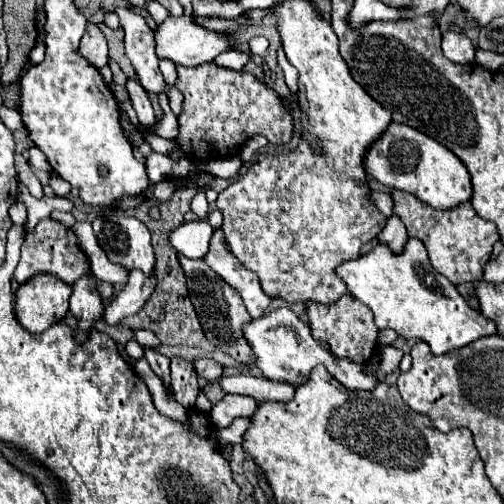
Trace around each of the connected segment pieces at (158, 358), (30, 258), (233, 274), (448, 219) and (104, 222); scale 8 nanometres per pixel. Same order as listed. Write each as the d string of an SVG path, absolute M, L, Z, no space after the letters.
M144 349L144 359L150 363L152 371L164 379L164 383L170 387L170 371L168 371L168 365L170 365L170 359L164 357L162 353L154 351L154 349Z
M48 217L48 219L40 221L34 227L34 231L28 233L28 239L24 241L24 247L22 247L20 263L14 271L14 279L18 283L24 283L28 277L34 277L36 273L50 273L50 275L60 277L68 285L74 285L74 281L80 279L82 275L86 275L88 271L90 271L88 259L80 251L78 243L76 243L76 235L72 233L72 229L68 229L66 225L62 225L62 223Z
M222 227L214 231L212 241L210 241L210 251L204 257L204 263L210 265L210 269L216 271L244 299L244 305L252 319L262 317L264 311L274 301L274 297L264 293L258 275L246 269L236 259L236 255L230 249L226 249L226 235Z
M398 189L392 191L392 199L394 199L394 215L402 219L410 237L422 239L422 243L428 249L432 267L438 273L442 273L454 285L466 281L472 283L482 281L484 265L492 255L492 247L496 241L500 241L494 223L478 217L470 203L460 203L454 209L432 209L420 203L420 199L416 199L412 193L398 191Z
M102 213L92 223L98 243L106 251L108 259L124 269L140 269L146 275L154 271L154 249L150 243L150 231L136 217Z

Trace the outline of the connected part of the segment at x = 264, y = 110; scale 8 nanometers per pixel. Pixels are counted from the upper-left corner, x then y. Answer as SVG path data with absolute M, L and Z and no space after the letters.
M204 63L200 67L176 65L176 71L178 71L176 89L184 95L184 107L178 115L178 137L174 139L178 147L168 153L170 159L178 161L178 159L192 157L194 163L202 163L204 159L212 157L212 151L216 151L216 153L240 153L244 143L248 139L252 139L254 135L264 135L272 145L286 145L292 141L294 119L292 119L290 109L286 107L282 97L272 87L258 81L252 73L226 69L226 67L220 67L216 63Z

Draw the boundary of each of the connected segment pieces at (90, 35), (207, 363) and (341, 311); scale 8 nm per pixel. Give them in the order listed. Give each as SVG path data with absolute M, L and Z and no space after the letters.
M88 25L78 51L84 59L88 59L98 69L102 69L108 63L108 45L102 31L96 25Z
M198 357L198 359L194 359L194 369L196 369L196 373L200 375L200 377L204 377L206 381L214 381L214 379L218 379L220 375L222 375L222 365L220 363L216 363L214 359L206 359L206 357Z
M342 295L336 303L330 305L306 301L306 315L308 315L308 327L312 335L324 341L334 355L344 357L358 365L364 365L374 357L378 349L378 327L372 319L372 313L352 295Z

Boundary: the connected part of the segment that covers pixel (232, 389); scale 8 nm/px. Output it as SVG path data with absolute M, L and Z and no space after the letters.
M232 375L220 381L226 393L244 393L254 397L260 403L266 401L290 401L296 393L296 385L286 381L272 381L266 377L252 377L252 375Z

